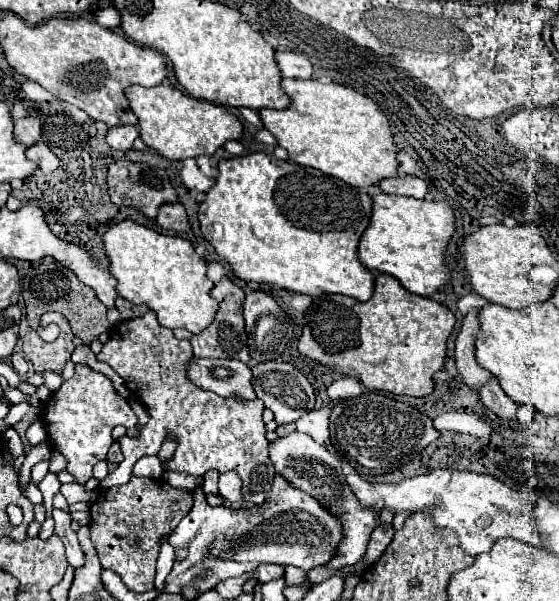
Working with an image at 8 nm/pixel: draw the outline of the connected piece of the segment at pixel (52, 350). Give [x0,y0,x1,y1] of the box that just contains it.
[23,313,75,373]

